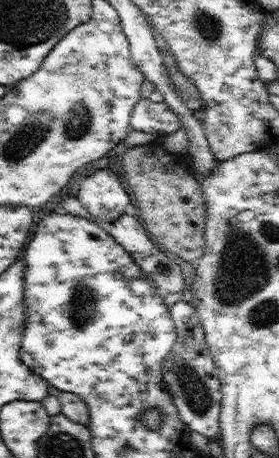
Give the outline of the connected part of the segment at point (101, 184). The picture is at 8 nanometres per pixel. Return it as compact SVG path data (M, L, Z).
M99 169L81 181L76 197L94 220L113 223L124 214L132 199L121 182L111 169Z

